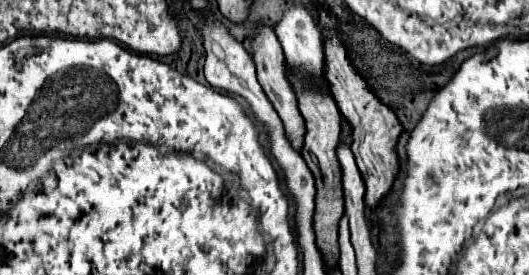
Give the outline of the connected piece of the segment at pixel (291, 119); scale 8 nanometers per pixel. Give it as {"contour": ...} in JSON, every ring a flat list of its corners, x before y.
{"contour":[[264,26,258,30,258,36,254,38,254,64,256,64,256,70,258,70,258,80,260,80,260,86,264,88,264,94,268,96,268,100,272,102,272,106,276,108,282,124,284,124,284,130,286,130,286,138,290,140,292,148,296,152,302,150,302,140,304,140,304,134,306,134,306,124,302,120,302,114,298,112,298,100,296,100,296,92,288,80,288,72,286,72,286,60,284,60,284,52,282,52,282,46,278,44,278,38,274,34,272,28]]}

